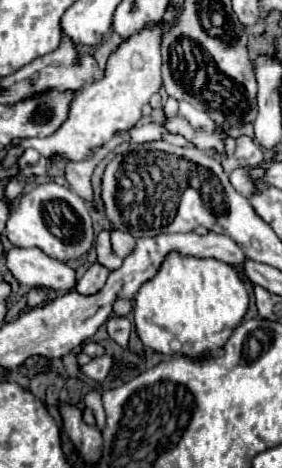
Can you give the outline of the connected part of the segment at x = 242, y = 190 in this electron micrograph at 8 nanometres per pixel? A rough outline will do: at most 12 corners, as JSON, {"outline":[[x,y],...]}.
{"outline":[[243,168],[231,173],[230,182],[236,191],[247,198],[255,191]]}

